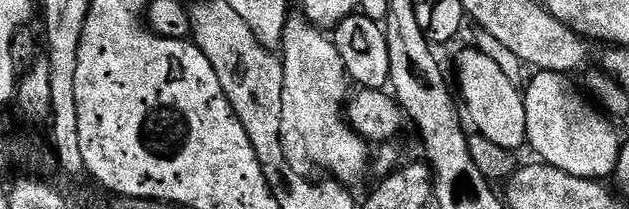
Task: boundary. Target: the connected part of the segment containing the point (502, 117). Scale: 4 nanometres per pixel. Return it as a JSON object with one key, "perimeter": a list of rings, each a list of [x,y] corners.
{"perimeter":[[[469,49],[458,59],[458,87],[462,90],[462,99],[466,102],[466,111],[474,122],[473,130],[488,137],[495,145],[517,152],[518,146],[527,142],[526,138],[526,105],[524,95],[519,88],[504,77],[496,66],[496,61],[483,51]]]}

